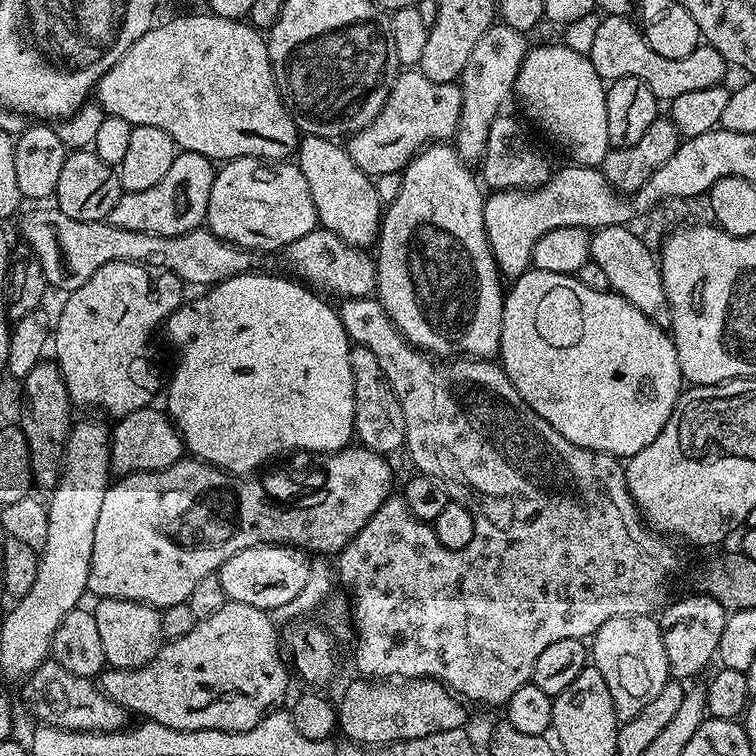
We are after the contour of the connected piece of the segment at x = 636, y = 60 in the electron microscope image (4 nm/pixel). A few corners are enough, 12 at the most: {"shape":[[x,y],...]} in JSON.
{"shape":[[628,16],[603,17],[586,48],[606,82],[638,78],[657,101],[723,85],[709,44],[656,54]]}

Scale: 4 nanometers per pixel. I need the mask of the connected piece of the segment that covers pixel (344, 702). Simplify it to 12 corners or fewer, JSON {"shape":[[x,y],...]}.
{"shape":[[356,678],[338,728],[393,744],[464,728],[439,680]]}

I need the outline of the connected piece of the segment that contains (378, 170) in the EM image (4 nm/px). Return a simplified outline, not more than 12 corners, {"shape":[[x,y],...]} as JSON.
{"shape":[[397,75],[374,122],[347,137],[354,166],[403,173],[455,137],[459,83]]}

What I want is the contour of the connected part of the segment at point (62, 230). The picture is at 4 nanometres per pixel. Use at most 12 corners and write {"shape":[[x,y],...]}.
{"shape":[[55,206],[20,232],[60,294],[115,260],[215,286],[261,253],[204,226],[155,236]]}

